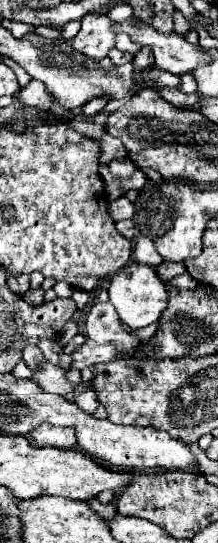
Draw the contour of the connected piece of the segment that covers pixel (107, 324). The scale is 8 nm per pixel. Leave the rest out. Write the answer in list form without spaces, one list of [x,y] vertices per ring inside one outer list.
[[[103,302],[103,304],[95,304],[87,318],[85,318],[85,336],[95,340],[95,342],[109,342],[113,340],[119,348],[121,354],[129,356],[131,350],[141,342],[139,338],[127,334],[121,324],[119,324],[119,318],[117,318],[117,312],[115,308],[109,304],[109,302]]]

